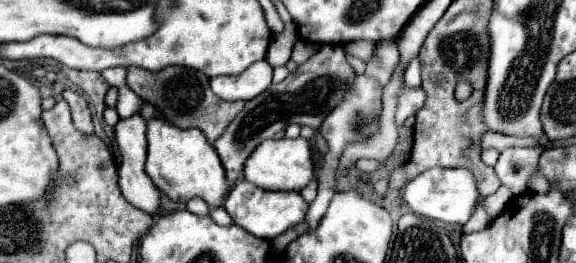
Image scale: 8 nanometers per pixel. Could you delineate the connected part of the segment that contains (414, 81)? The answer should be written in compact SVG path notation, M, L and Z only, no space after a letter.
M415 56L407 70L405 70L405 84L411 86L411 88L419 88L421 86L421 62L419 62L419 56Z

